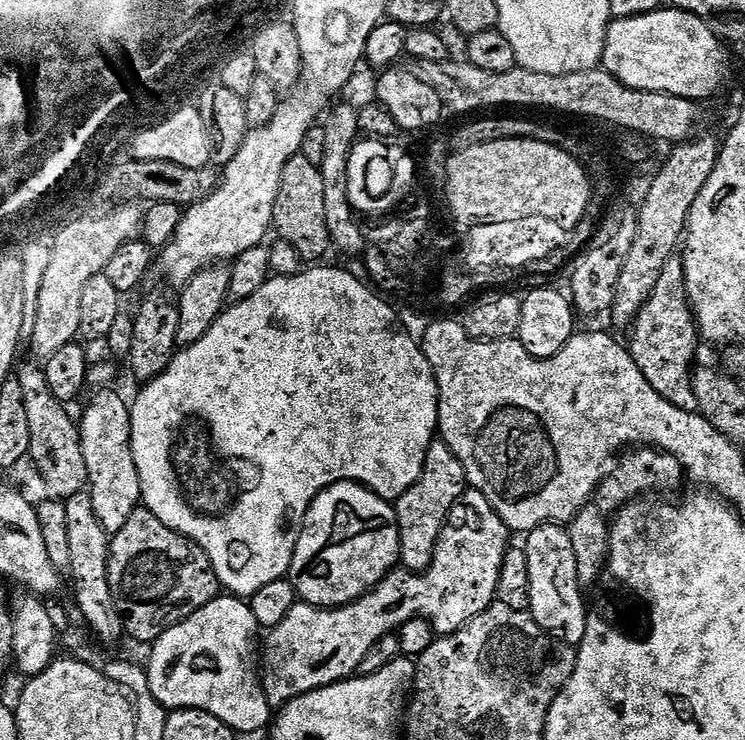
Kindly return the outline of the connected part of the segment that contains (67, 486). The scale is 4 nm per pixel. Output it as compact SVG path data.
M36 366L30 367L23 377L24 401L29 415L31 450L29 457L38 466L38 470L47 487L45 495L51 499L67 500L85 489L88 476L88 463L85 460L84 447L80 442L80 429L73 420L65 401L53 392L47 371Z

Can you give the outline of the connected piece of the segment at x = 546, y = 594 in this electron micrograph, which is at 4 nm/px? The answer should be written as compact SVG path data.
M553 522L527 533L526 540L526 574L530 578L529 611L544 631L556 634L559 633L558 630L566 630L569 637L583 637L590 613L586 610L586 600L578 574L581 563L576 556L571 531Z

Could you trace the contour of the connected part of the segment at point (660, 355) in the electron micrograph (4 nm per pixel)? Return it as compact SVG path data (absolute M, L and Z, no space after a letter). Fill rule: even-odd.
M673 258L666 264L662 278L655 286L654 294L633 321L632 330L634 330L634 342L630 344L630 351L650 384L671 404L680 409L695 411L697 396L693 390L692 373L696 368L694 360L700 335L688 298L683 259Z

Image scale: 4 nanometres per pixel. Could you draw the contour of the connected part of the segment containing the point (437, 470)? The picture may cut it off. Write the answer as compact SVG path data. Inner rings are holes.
M443 439L433 440L418 482L414 482L414 486L410 486L410 490L403 492L395 501L396 510L400 513L400 560L403 567L417 573L431 566L450 510L468 487L464 463Z

